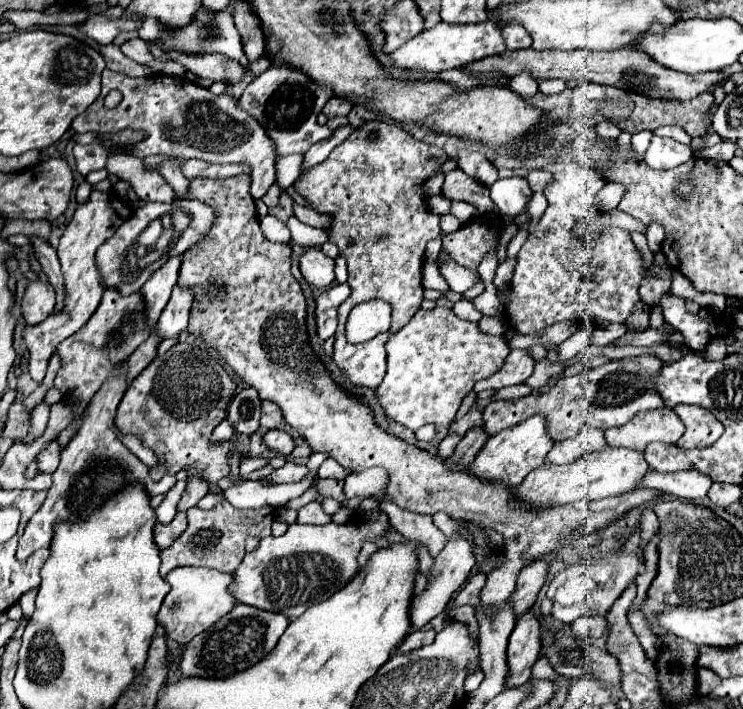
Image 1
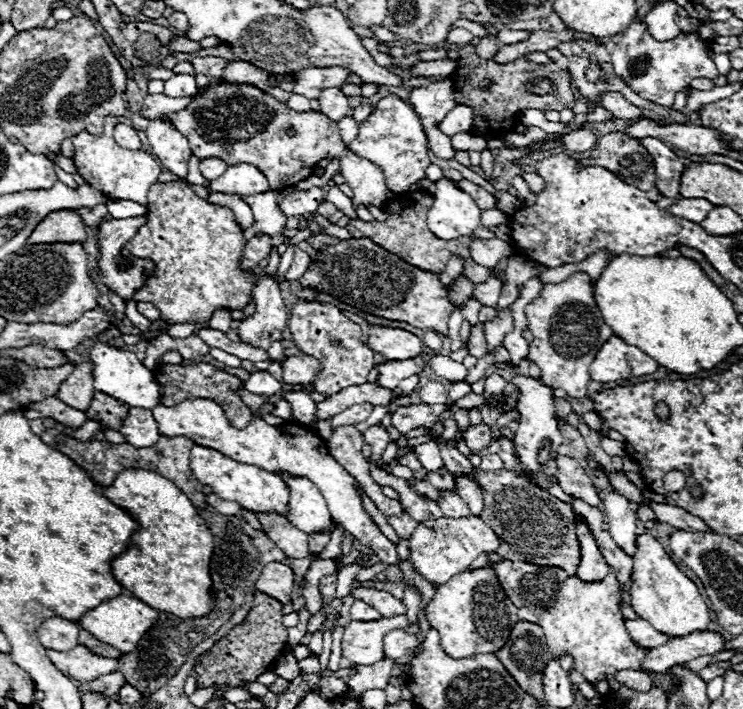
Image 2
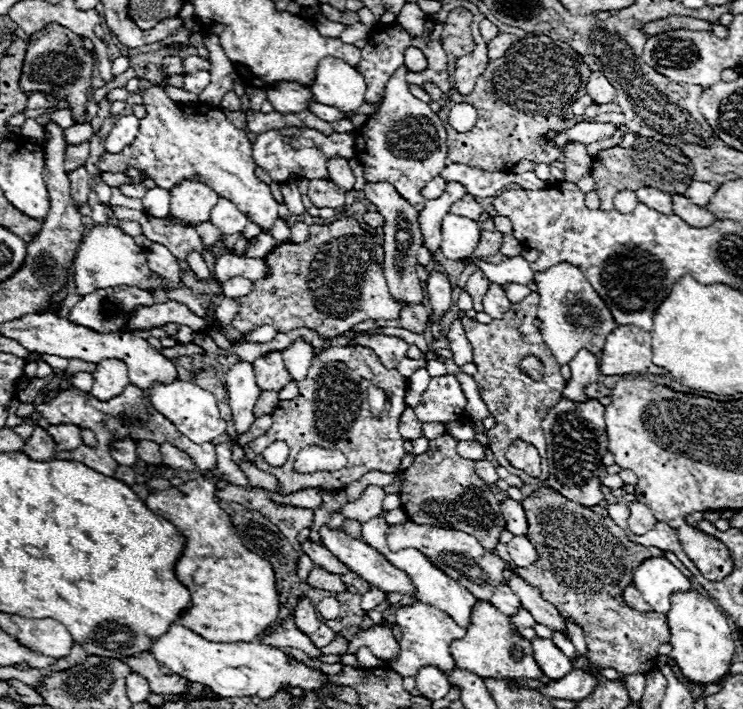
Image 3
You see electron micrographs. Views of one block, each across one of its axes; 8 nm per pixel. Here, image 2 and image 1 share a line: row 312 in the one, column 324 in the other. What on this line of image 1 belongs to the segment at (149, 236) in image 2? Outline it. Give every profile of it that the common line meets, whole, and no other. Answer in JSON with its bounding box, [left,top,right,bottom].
[294,122,446,390]

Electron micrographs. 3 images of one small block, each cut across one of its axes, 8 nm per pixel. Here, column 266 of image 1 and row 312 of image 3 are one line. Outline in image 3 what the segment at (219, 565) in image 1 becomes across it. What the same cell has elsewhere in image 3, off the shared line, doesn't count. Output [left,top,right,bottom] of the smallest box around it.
[462,292,564,484]

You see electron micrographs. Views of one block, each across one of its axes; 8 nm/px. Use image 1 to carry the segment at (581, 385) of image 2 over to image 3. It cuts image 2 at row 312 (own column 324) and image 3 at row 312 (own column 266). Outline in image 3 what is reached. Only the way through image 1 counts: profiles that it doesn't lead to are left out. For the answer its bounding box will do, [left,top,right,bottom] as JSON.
[534,264,618,364]

